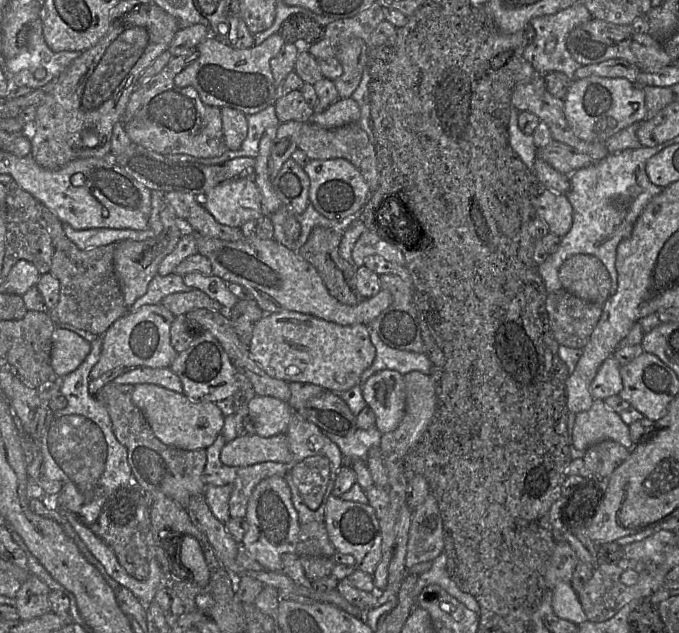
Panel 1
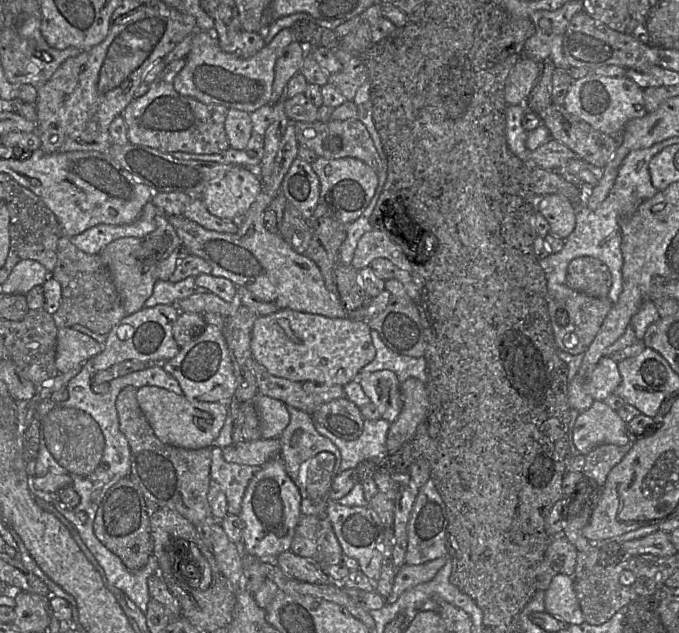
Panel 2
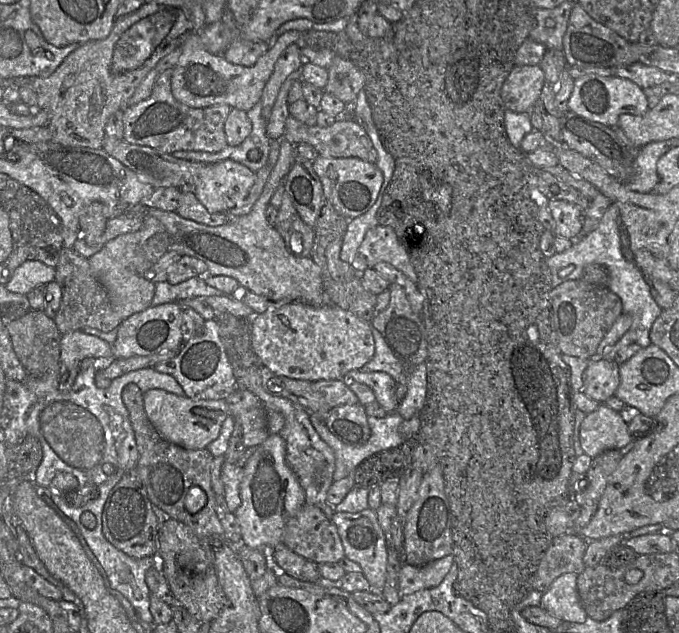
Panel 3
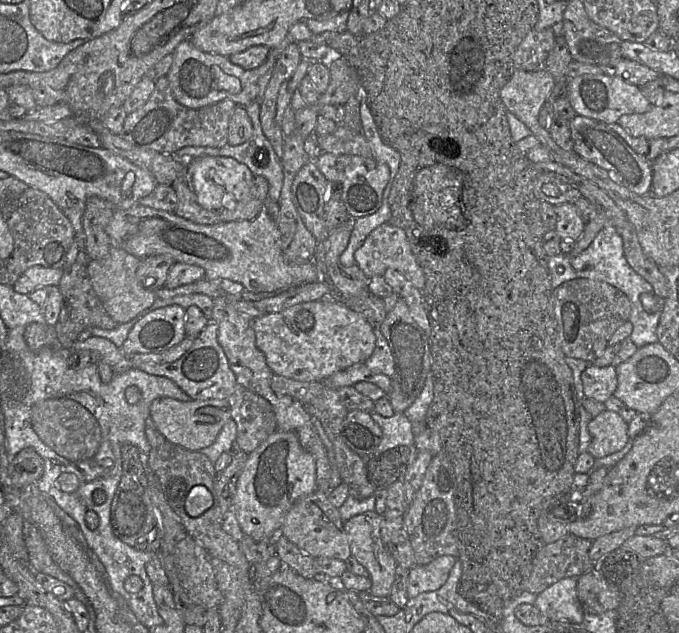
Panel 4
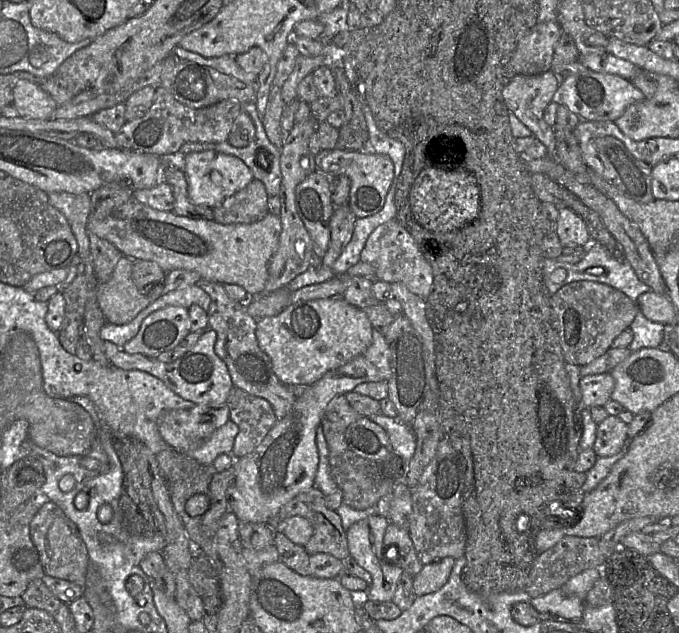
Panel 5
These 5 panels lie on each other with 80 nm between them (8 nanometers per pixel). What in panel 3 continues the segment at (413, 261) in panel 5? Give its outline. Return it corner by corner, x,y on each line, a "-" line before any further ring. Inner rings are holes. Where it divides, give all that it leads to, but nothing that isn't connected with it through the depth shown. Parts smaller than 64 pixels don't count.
378,224
366,232
351,267
357,273
362,273
379,262
391,264
417,284
417,275
398,235
393,228

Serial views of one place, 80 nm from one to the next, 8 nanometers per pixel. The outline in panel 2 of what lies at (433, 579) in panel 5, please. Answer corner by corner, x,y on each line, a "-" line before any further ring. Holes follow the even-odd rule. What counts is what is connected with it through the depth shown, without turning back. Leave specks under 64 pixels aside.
440,557
418,565
408,565
405,563
397,571
392,591
386,598
386,603
395,602
407,589
432,580
445,565
446,560
446,557

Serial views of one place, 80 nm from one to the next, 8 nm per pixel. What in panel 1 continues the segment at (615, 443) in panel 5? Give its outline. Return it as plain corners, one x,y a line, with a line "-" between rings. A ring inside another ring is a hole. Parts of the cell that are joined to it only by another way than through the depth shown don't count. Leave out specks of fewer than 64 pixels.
594,399
587,411
576,414
573,427
573,445
582,451
602,440
613,440
631,449
629,427
619,413
606,407
603,400

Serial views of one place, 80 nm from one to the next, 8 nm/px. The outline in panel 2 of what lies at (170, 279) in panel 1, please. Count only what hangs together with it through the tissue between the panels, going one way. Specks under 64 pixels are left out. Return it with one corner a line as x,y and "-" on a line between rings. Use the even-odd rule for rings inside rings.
190,276
179,282
160,280
155,282
152,295
146,300
145,307
156,305
176,305
180,300
193,294
207,293
207,289
199,287
195,283
195,277

